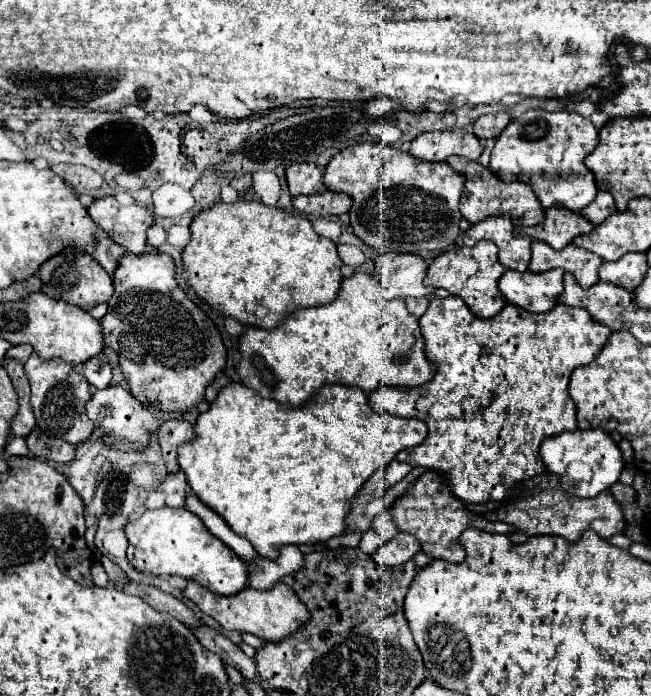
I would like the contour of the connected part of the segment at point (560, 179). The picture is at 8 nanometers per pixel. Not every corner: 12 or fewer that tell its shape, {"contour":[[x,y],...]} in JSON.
{"contour":[[529,110],[497,138],[491,170],[543,208],[597,196],[599,144],[575,112]]}

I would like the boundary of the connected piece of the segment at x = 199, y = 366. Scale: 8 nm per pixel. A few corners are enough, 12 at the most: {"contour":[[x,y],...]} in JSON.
{"contour":[[127,254],[101,320],[131,394],[187,412],[225,368],[167,254]]}

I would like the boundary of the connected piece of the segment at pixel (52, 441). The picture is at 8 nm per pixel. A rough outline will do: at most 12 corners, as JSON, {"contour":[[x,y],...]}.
{"contour":[[35,428],[27,448],[37,458],[71,462],[77,446]]}

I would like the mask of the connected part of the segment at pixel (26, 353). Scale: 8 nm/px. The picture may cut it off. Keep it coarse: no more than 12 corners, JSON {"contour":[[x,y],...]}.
{"contour":[[29,344],[11,346],[7,356],[17,358],[21,364],[33,354]]}

